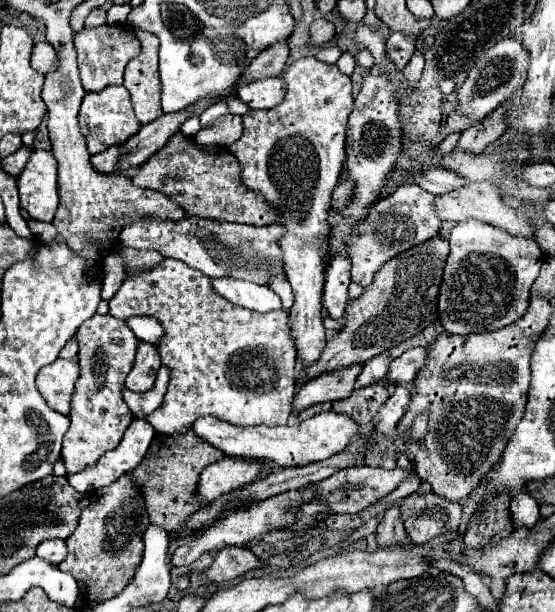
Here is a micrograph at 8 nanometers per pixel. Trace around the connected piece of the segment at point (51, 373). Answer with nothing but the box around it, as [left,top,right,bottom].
[36,357,80,415]

